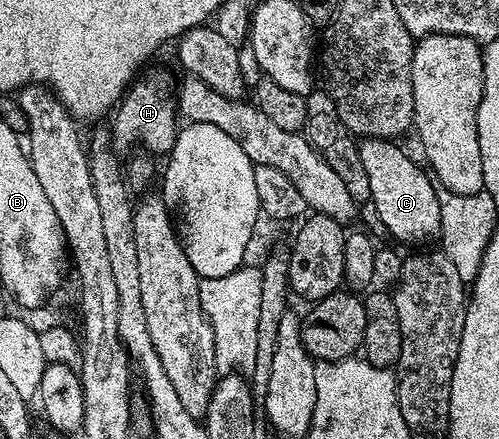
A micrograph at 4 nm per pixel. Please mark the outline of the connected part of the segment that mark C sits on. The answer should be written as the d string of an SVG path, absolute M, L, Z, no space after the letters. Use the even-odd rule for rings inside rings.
M383 137L363 138L357 144L360 163L368 174L370 205L394 238L404 243L437 240L442 233L437 186L429 172L397 145L395 140Z

